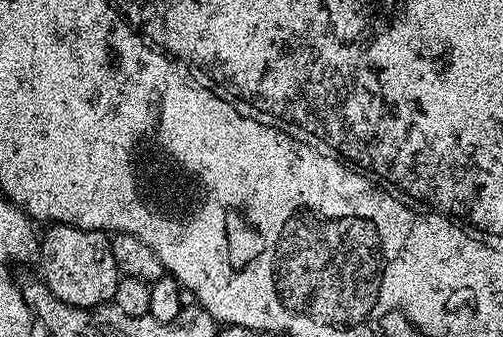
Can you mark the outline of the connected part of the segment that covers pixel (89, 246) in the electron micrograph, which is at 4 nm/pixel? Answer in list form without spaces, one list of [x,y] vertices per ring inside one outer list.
[[[57,224],[51,225],[47,230],[50,231],[41,235],[36,262],[42,265],[40,278],[48,289],[64,304],[73,306],[95,308],[94,306],[105,307],[113,303],[120,275],[116,260],[112,260],[107,231]]]

